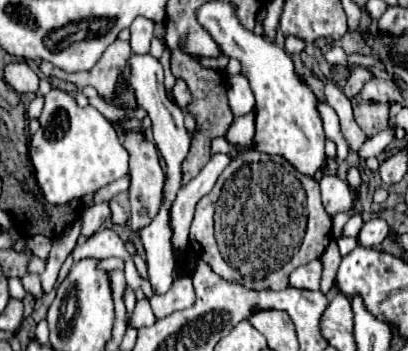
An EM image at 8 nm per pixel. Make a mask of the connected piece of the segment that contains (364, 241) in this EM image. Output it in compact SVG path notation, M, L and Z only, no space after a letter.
M373 218L363 224L359 232L359 242L365 248L373 248L379 246L387 238L387 234L389 234L389 224L383 218Z

